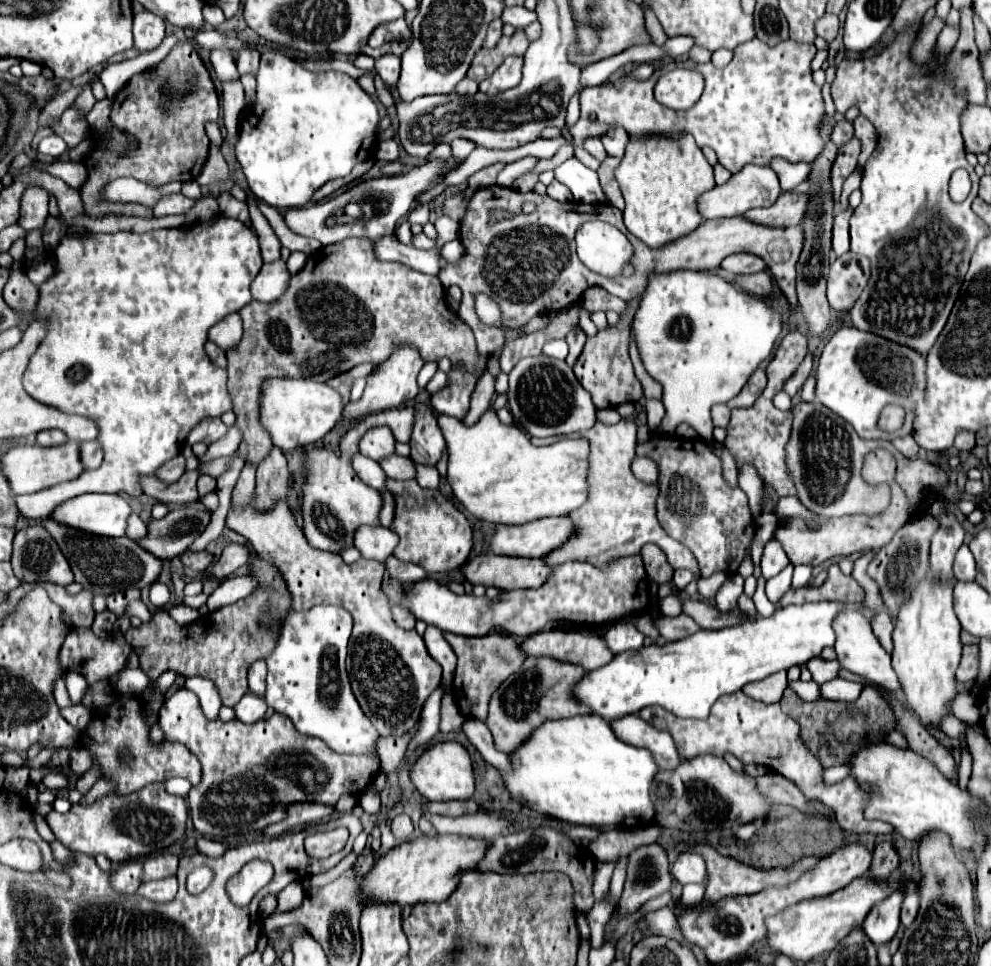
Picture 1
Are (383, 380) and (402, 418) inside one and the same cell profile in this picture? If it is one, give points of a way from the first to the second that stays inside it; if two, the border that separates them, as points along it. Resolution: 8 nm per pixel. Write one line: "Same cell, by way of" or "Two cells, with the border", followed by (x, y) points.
Two cells, with the border (358, 422), (359, 420), (364, 419), (364, 417), (369, 416), (369, 414), (387, 411), (388, 409), (401, 408), (401, 406), (403, 405), (412, 403)

